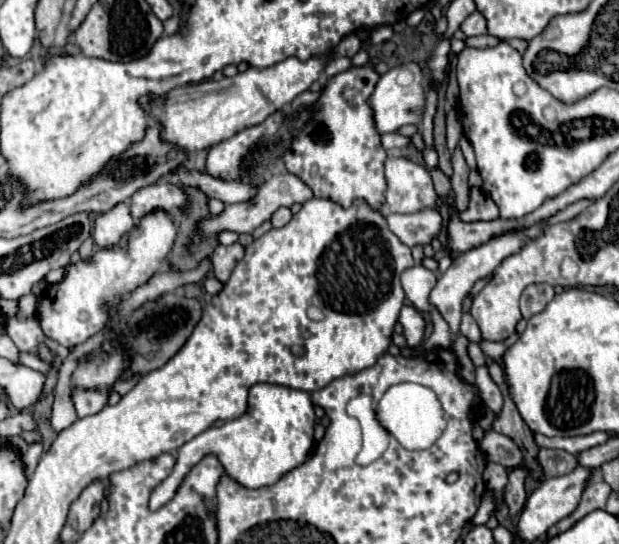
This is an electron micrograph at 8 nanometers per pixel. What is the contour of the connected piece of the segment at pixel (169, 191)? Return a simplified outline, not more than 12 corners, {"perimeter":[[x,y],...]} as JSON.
{"perimeter":[[154,183],[132,195],[132,217],[154,209],[186,207],[172,183]]}

